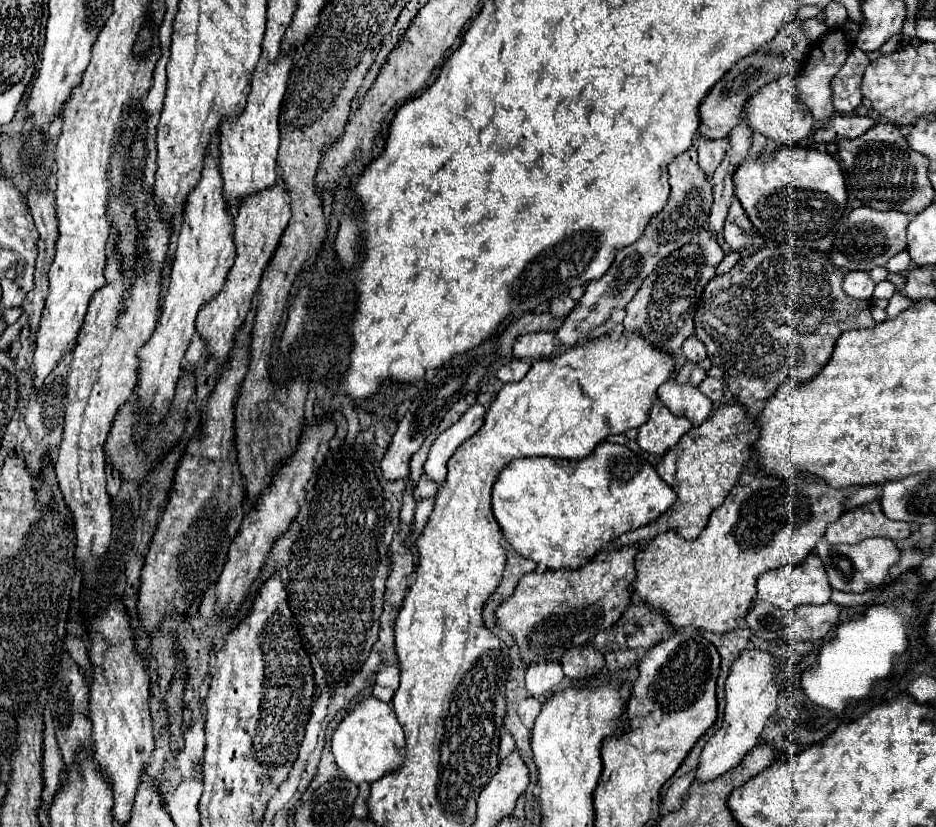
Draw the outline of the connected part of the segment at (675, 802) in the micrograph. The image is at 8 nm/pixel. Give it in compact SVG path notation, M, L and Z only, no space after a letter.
M696 769L688 771L688 773L682 775L678 781L672 783L672 787L670 787L668 793L666 793L666 801L664 801L664 809L666 809L666 811L674 811L674 809L680 807L680 801L682 801L682 797L686 797L688 787L692 785L694 779L696 779Z

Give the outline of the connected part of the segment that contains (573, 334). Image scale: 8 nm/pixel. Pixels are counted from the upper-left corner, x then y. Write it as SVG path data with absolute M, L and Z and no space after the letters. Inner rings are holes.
M692 147L692 149L684 151L682 155L678 155L668 165L670 197L668 197L666 209L662 209L662 213L652 217L650 225L646 227L646 233L634 245L628 245L626 249L622 249L622 253L618 253L614 265L606 271L606 275L602 279L590 281L590 285L586 285L584 297L570 311L564 325L556 331L558 339L564 345L574 345L578 339L586 337L592 329L600 327L612 315L614 309L624 309L626 303L640 289L642 281L656 269L656 265L672 251L690 243L692 237L696 237L700 233L700 229L706 227L706 219L708 219L708 213L712 207L712 185L706 179L706 175L700 171L696 159L698 159L698 155L696 155L696 149Z

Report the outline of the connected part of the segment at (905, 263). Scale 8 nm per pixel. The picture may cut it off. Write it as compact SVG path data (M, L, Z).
M900 251L898 255L894 255L888 263L886 263L886 269L892 271L892 273L904 273L908 267L910 267L912 259L908 255L908 251Z

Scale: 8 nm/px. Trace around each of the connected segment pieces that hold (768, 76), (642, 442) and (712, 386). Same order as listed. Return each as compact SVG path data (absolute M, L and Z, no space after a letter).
M764 49L756 51L754 55L748 55L740 59L706 95L706 99L700 105L700 129L698 137L704 139L724 139L734 125L738 125L738 119L742 115L742 105L756 93L760 91L762 85L770 83L772 79L784 75L784 73L794 73L794 63L786 57L776 57L766 53Z
M656 399L656 403L650 409L650 419L638 429L636 441L644 451L662 457L668 449L672 449L678 443L678 439L686 431L690 431L690 427L692 423L686 417L672 415L662 405L662 401Z
M706 377L700 385L698 385L698 389L708 397L708 399L712 399L714 403L718 403L720 401L720 397L722 397L722 389L724 389L724 383L722 383L722 379L716 379L716 377Z

